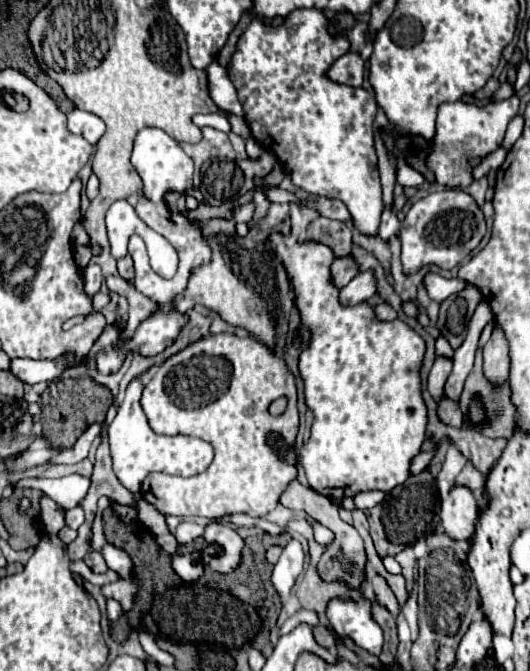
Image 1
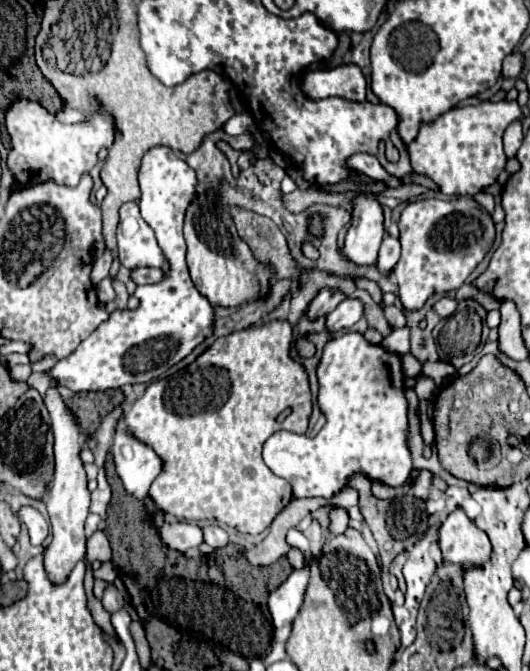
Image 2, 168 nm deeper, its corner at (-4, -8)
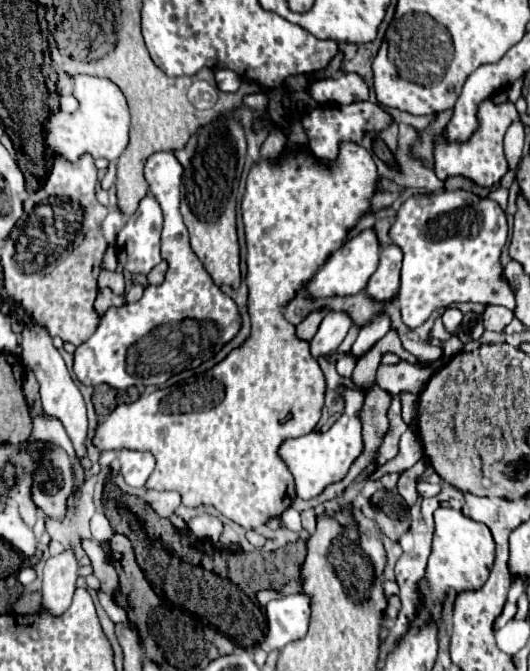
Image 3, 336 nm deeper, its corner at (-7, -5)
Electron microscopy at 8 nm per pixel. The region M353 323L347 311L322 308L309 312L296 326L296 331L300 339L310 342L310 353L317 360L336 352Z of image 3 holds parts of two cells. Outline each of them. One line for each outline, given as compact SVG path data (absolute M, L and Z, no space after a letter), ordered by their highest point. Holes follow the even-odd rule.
M325 308L309 312L309 315L296 326L297 336L304 341L311 342L327 313L328 310Z
M328 310L310 342L310 353L313 354L313 358L317 360L336 352L353 323L353 318L347 311Z

